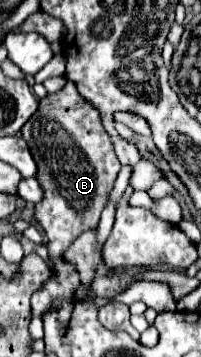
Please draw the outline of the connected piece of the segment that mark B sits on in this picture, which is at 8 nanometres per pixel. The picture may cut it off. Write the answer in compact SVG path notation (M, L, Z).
M67 82L63 90L47 94L39 102L37 114L33 114L33 118L21 128L21 136L37 162L37 180L43 188L43 200L35 204L35 218L47 236L47 252L53 264L53 278L31 296L31 314L41 316L49 310L53 298L71 296L77 288L79 276L73 266L63 262L61 254L81 230L99 224L107 192L111 190L121 164L115 156L109 134L99 122L97 110L77 94L73 82Z

